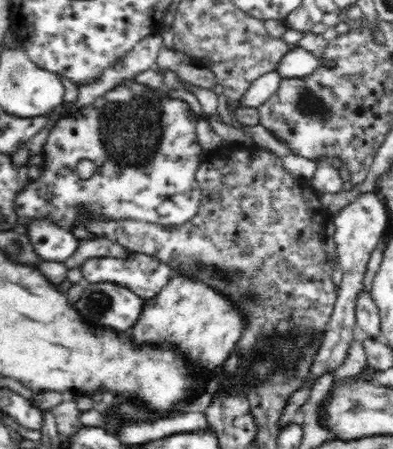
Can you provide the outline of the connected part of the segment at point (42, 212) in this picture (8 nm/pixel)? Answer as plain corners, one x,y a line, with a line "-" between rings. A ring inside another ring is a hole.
134,83
119,84
116,88
112,88
104,95
96,98
90,102
90,104
84,104
79,109
74,110
71,114
62,116
58,121
58,124
50,131
47,139
45,140
43,150
43,164
42,170
43,174
38,181
30,182
27,187
20,193
18,193
18,200
16,200
18,218
20,220
20,229
26,226
30,218
51,218
60,227
70,230
70,226
73,224
80,225
76,223
74,218
74,210
72,210
73,205
87,205
93,212
97,214
103,214
104,216
111,216
111,218
118,218
118,216
129,216
130,218
137,218
138,220
144,220
147,222
154,222
164,227
170,227
183,224
190,220
198,208
198,204
201,200
201,188
196,181
196,172
199,165
203,161
202,147
200,146
197,132
196,132
196,113
190,109
190,106
186,101
181,99
169,99
167,94
161,91
155,91
146,85
138,85
-
82,159
88,159
94,163
96,170
90,178
80,178
78,173
78,163

